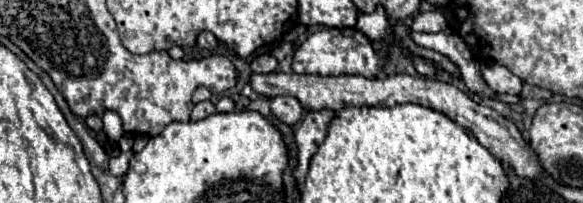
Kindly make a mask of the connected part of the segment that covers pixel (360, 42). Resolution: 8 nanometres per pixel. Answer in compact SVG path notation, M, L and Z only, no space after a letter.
M323 28L311 34L293 54L293 72L297 74L319 74L319 76L339 76L339 74L361 74L365 78L375 76L383 68L383 60L375 54L369 38L357 28Z

